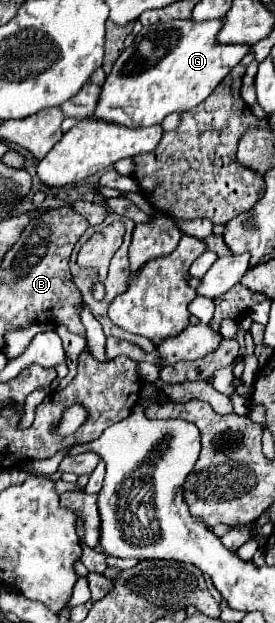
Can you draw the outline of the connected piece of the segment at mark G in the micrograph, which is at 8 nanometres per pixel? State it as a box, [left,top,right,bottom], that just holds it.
[89,18,249,128]

